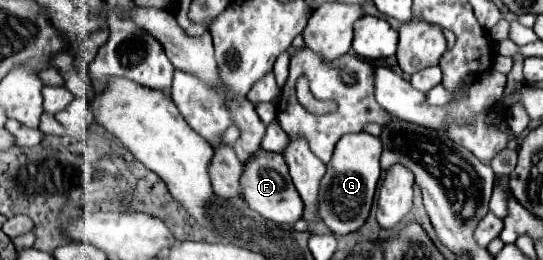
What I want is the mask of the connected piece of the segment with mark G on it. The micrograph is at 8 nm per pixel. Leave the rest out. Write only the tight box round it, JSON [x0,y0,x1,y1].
[316,133,382,235]

